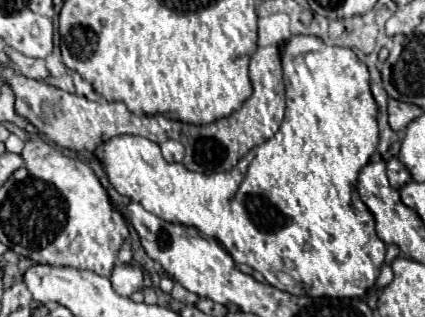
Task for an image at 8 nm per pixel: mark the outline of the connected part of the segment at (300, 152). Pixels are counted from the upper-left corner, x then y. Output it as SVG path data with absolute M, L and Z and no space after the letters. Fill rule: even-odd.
M292 35L290 39L282 41L280 43L280 61L282 61L284 85L286 85L286 117L284 117L284 123L280 125L278 133L272 139L268 139L266 143L254 147L246 157L242 157L238 161L238 165L232 171L212 173L212 175L188 171L182 163L168 163L162 157L158 143L154 143L146 137L138 137L138 135L112 137L110 141L104 141L102 145L98 145L98 149L94 149L94 155L104 165L106 173L108 173L108 181L112 183L112 187L120 195L126 195L132 201L138 201L146 211L162 217L164 221L180 223L180 225L192 225L192 227L200 229L206 237L218 239L226 247L226 251L232 255L234 263L238 263L238 265L246 263L254 271L260 271L272 287L276 287L280 291L288 291L292 295L308 295L308 297L362 297L374 285L374 281L378 277L378 271L380 271L380 265L384 261L384 253L386 253L386 243L374 231L374 215L368 211L368 207L360 201L360 195L358 195L358 173L370 161L370 157L376 151L379 142L378 119L376 119L378 107L376 107L376 101L370 93L368 69L356 57L356 53L352 49L348 49L348 47L330 47L314 35ZM230 175L240 175L236 187L230 185Z

